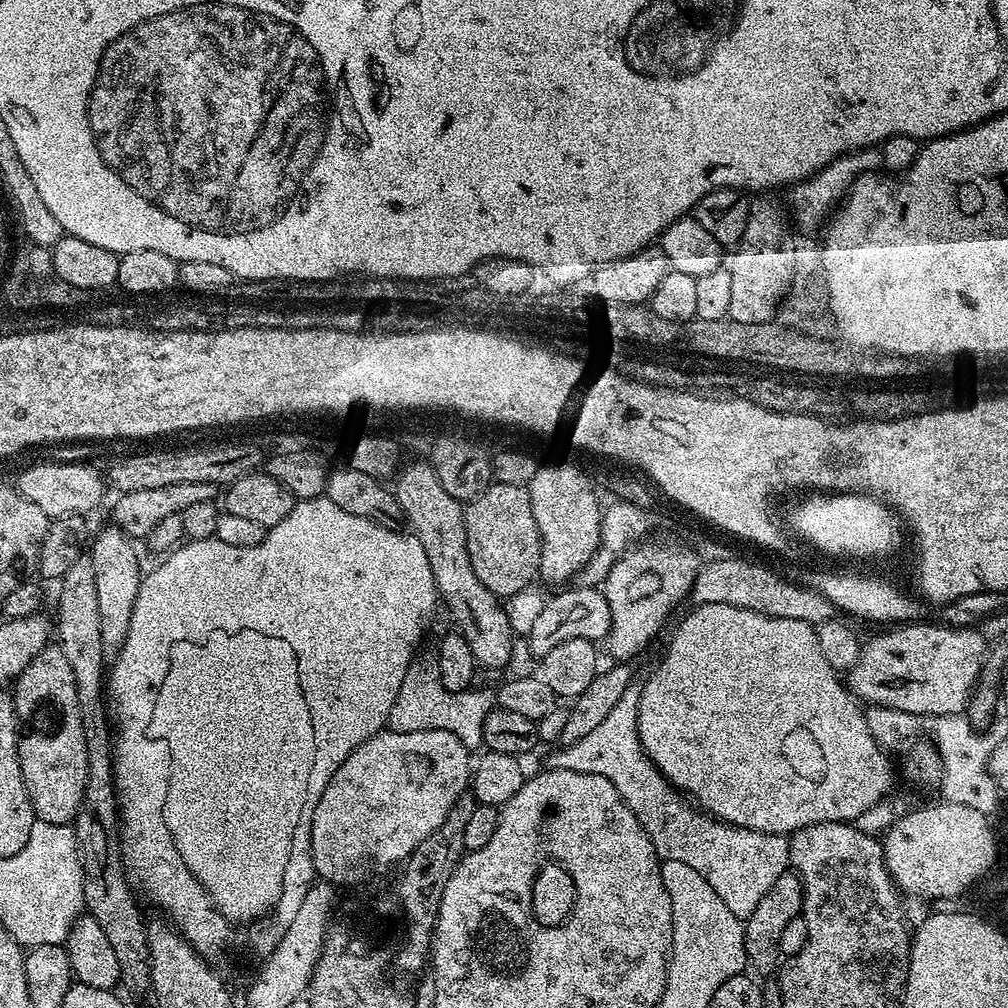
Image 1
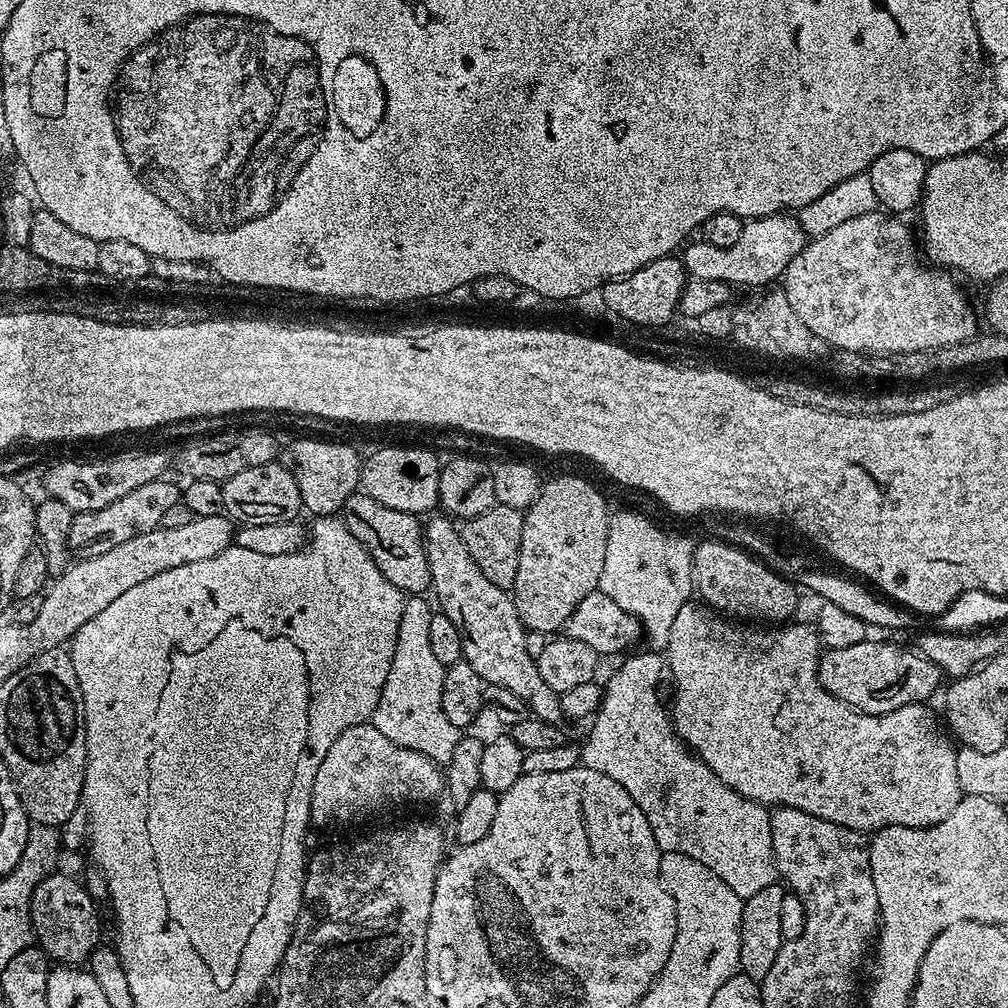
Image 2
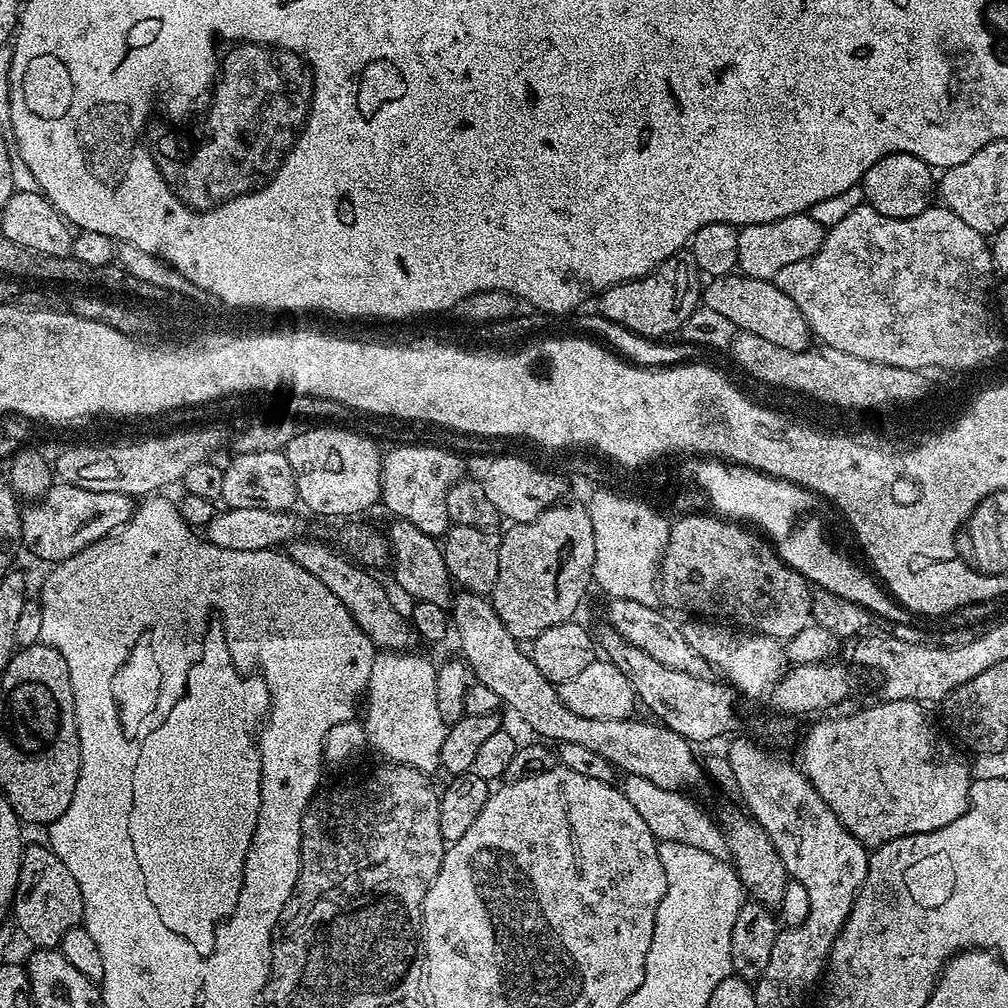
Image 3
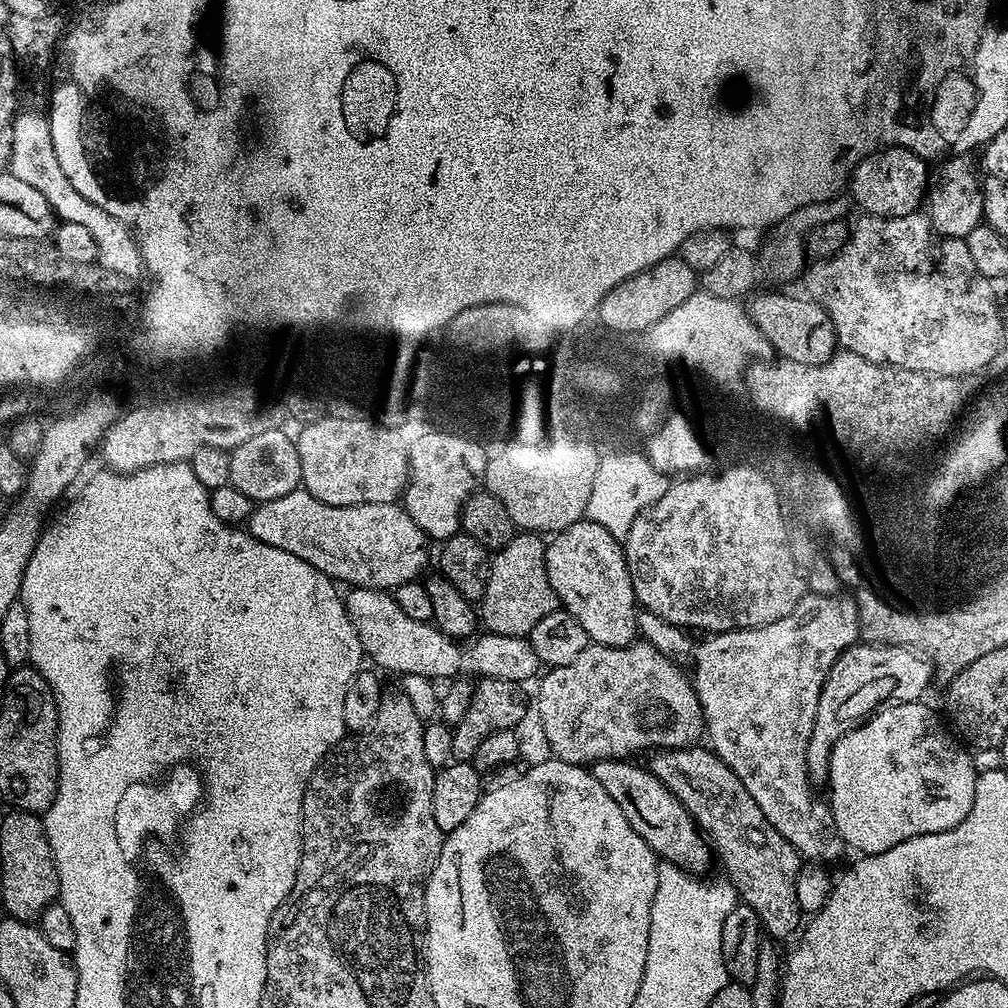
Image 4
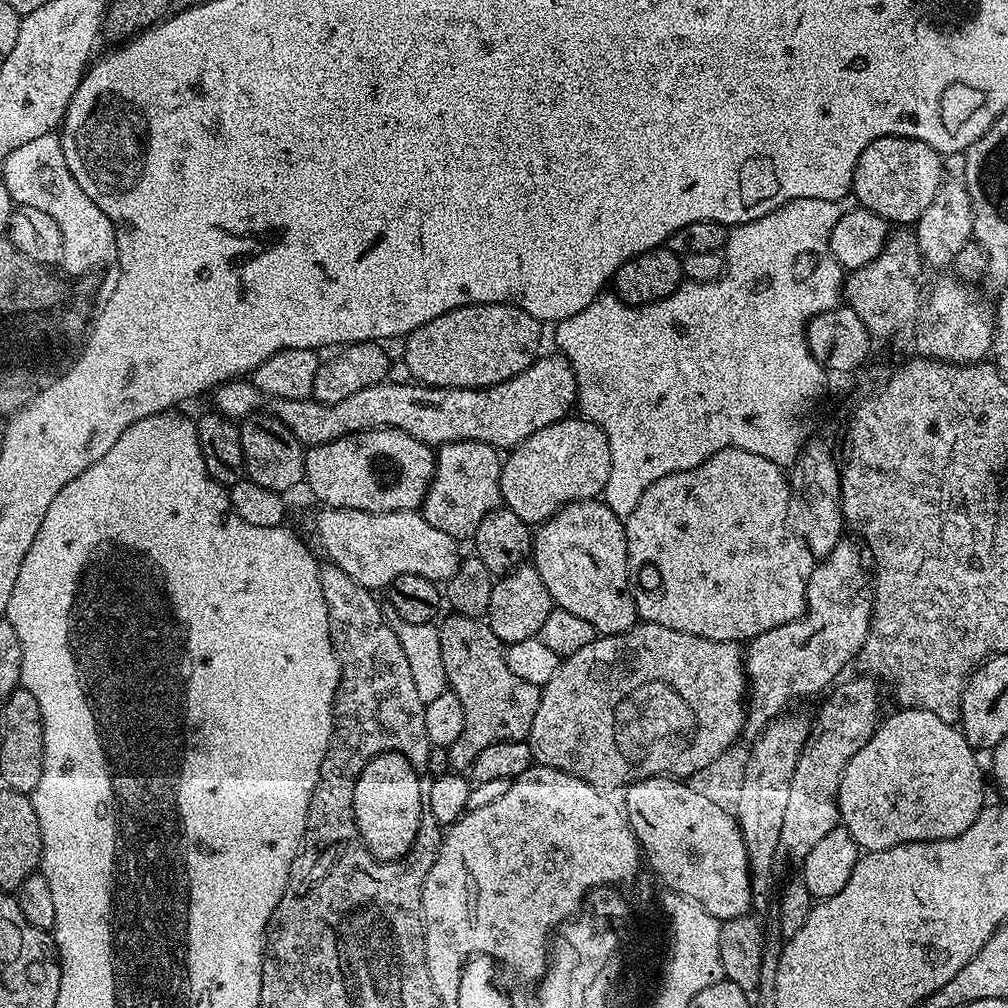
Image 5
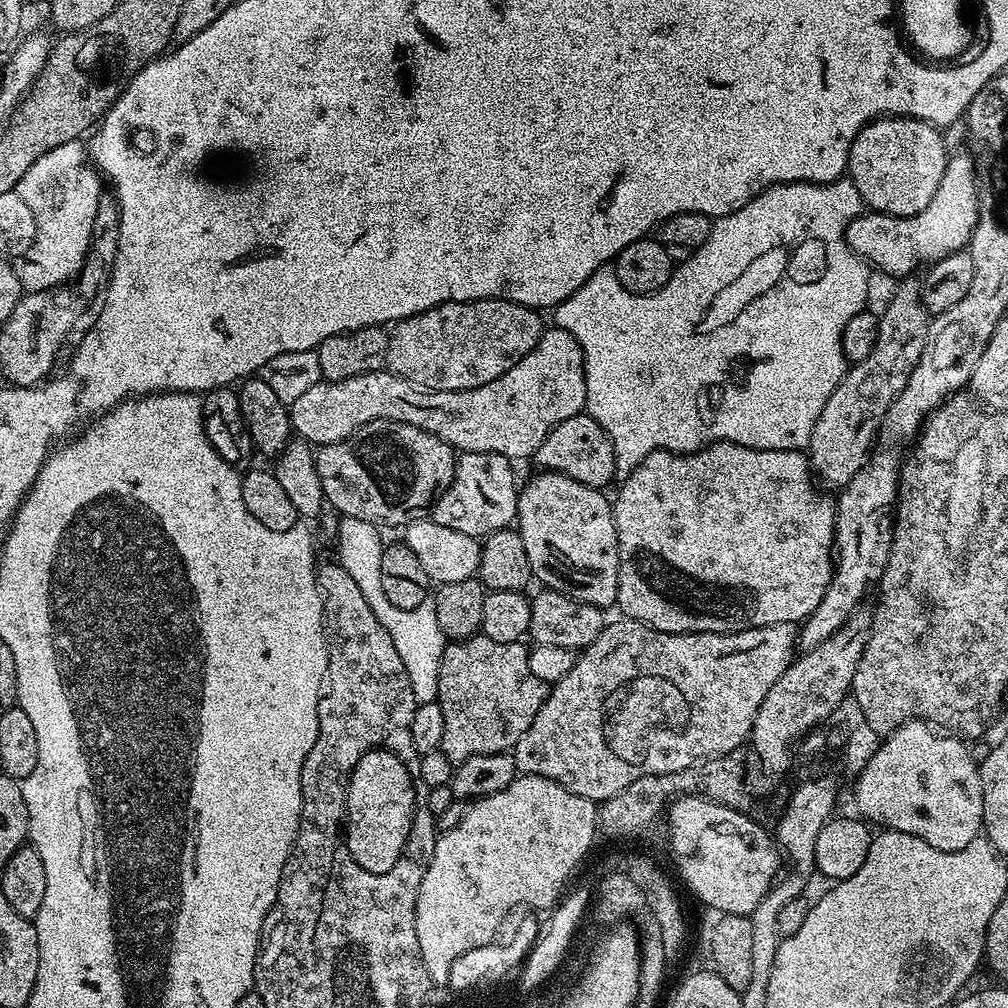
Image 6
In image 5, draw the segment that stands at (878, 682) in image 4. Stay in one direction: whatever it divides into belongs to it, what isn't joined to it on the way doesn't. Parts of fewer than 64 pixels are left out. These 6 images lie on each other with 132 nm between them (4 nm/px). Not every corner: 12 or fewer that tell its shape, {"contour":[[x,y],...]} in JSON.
{"contour":[[867,674],[823,697],[778,834],[804,861],[840,824],[838,790],[881,712]]}

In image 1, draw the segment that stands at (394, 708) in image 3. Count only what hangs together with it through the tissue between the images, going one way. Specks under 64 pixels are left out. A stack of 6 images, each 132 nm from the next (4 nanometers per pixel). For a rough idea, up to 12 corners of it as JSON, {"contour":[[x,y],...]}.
{"contour":[[413,659],[388,715],[400,733],[446,730],[483,745],[491,687],[450,692],[435,659]]}

